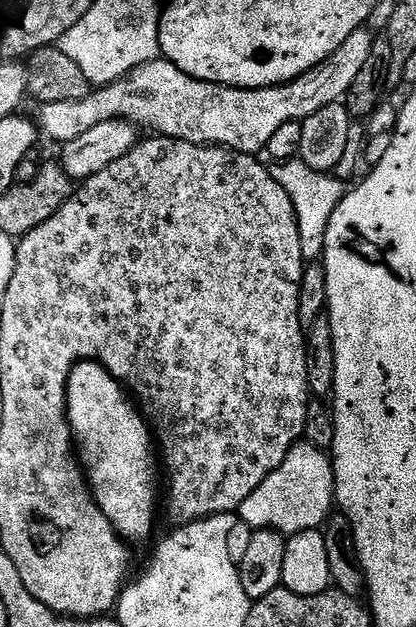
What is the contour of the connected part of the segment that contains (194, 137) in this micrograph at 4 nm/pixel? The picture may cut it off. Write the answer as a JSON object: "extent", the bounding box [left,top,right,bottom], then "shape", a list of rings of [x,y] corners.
{"extent":[36,27,375,155],"shape":[[[363,27],[352,31],[352,35],[348,35],[348,39],[340,43],[340,47],[336,47],[331,57],[324,59],[319,65],[297,77],[295,81],[286,81],[282,85],[263,89],[237,89],[231,85],[208,83],[192,79],[192,75],[184,75],[184,71],[180,71],[180,67],[176,67],[171,61],[165,59],[150,61],[138,69],[133,69],[127,77],[121,77],[110,85],[95,88],[84,99],[72,99],[72,103],[42,105],[38,117],[36,116],[36,124],[45,140],[47,137],[50,141],[58,141],[57,143],[77,139],[79,135],[84,135],[84,131],[96,127],[96,123],[128,121],[135,127],[150,129],[146,131],[153,131],[164,137],[197,145],[221,145],[224,149],[234,149],[238,153],[258,155],[265,150],[268,139],[272,139],[273,133],[279,127],[284,127],[284,123],[303,122],[306,118],[316,115],[316,111],[329,105],[337,105],[345,98],[346,92],[356,80],[356,75],[360,75],[368,55],[372,55],[375,34],[369,33],[368,30],[369,28]]]}

